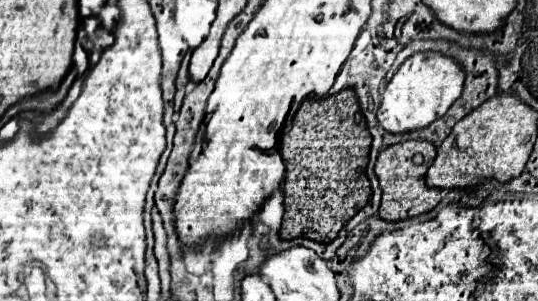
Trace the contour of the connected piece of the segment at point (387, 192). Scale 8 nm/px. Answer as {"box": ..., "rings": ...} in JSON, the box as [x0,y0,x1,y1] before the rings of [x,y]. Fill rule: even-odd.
{"box":[375,141,441,221],"rings":[[[403,141],[397,145],[389,145],[385,147],[379,157],[377,157],[377,165],[375,165],[375,173],[379,177],[379,185],[383,189],[383,199],[381,199],[381,207],[379,207],[379,215],[385,221],[401,221],[407,217],[415,217],[421,213],[431,211],[439,201],[441,201],[441,189],[437,187],[429,187],[425,183],[425,173],[431,167],[433,159],[435,159],[435,145],[431,141]],[[421,153],[423,161],[415,163],[413,157]]]}

